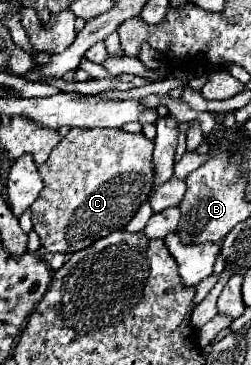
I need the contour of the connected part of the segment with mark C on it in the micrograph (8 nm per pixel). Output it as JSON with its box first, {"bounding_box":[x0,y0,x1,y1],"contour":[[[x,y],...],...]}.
{"bounding_box":[30,129,154,253],"contour":[[[70,129],[60,145],[50,153],[48,161],[40,167],[44,189],[30,205],[34,231],[40,235],[42,247],[52,253],[74,253],[86,249],[112,231],[124,229],[152,191],[152,151],[154,141],[144,133],[126,133],[120,129]]]}

